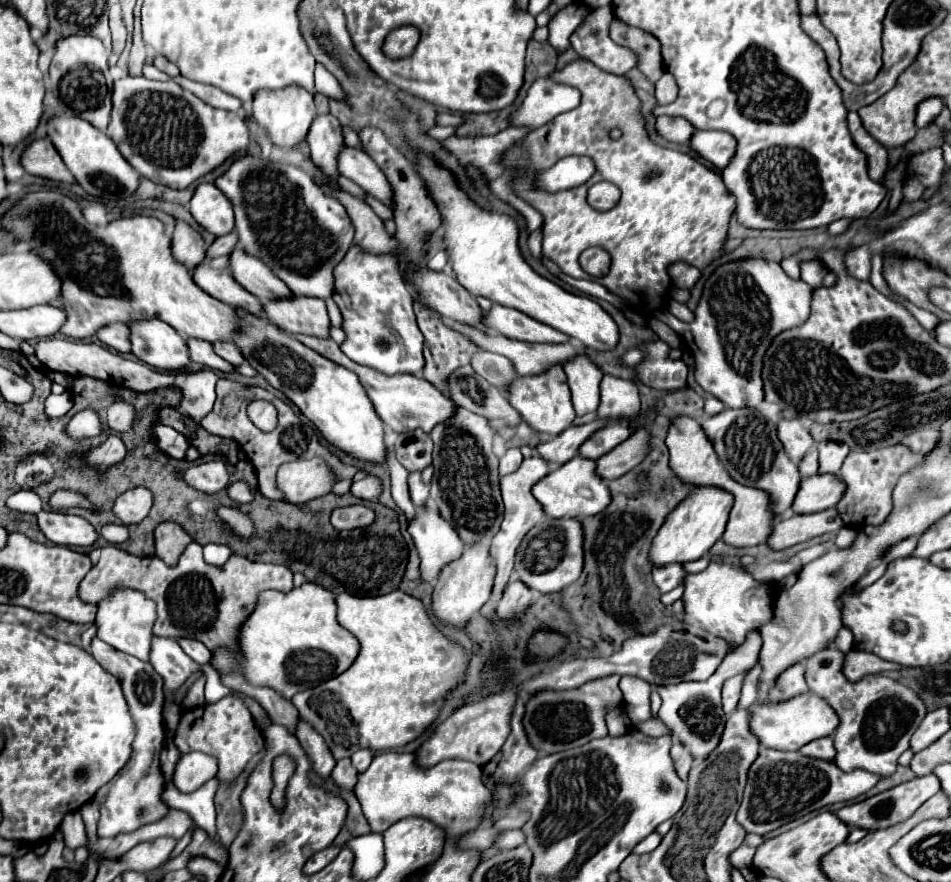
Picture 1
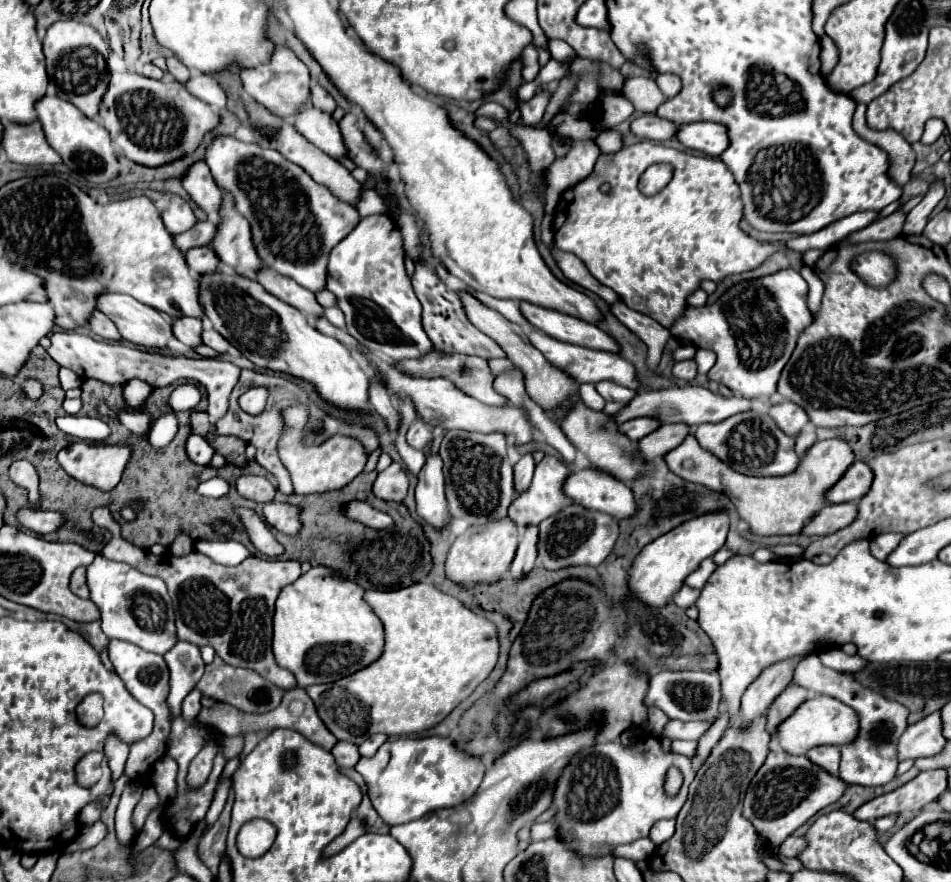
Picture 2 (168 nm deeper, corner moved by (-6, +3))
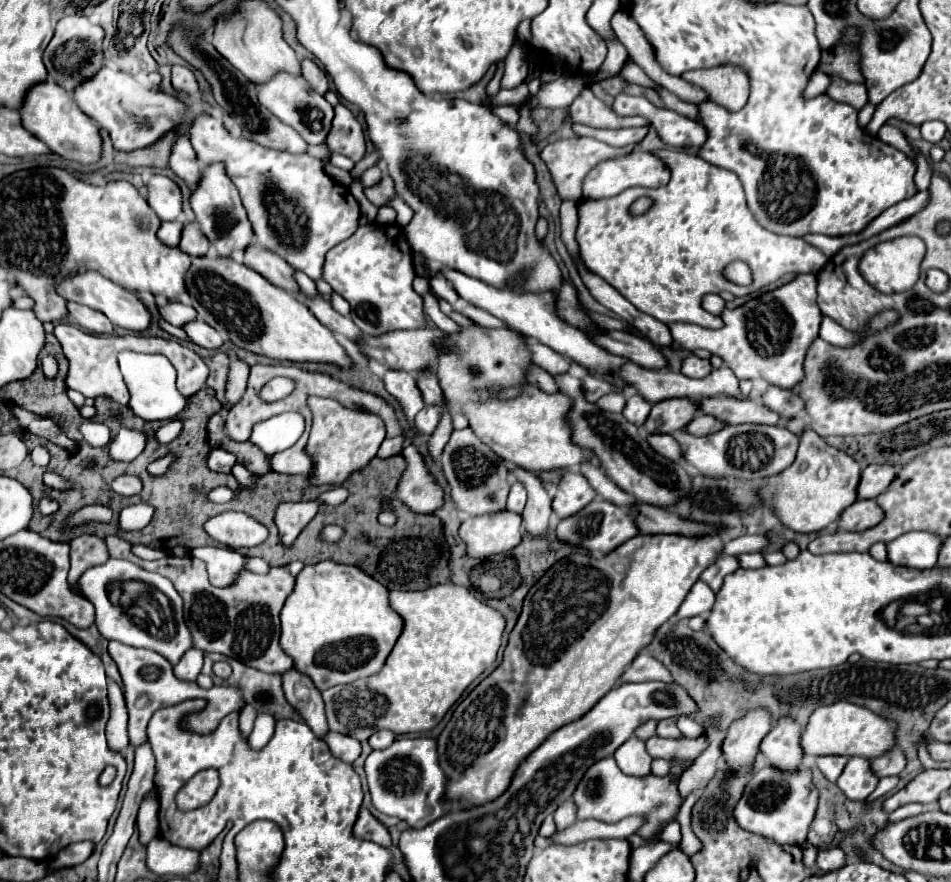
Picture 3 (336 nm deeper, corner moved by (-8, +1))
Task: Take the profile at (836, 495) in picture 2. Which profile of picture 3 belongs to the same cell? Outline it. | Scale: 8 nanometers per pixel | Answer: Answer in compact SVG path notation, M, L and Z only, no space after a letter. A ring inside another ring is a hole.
M872 464L862 470L858 498L876 498L896 480L896 468L890 464Z

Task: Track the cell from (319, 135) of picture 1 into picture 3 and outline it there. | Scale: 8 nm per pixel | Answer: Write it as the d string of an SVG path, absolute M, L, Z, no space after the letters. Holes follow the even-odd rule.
M304 58L300 62L300 68L302 68L302 76L306 76L306 80L310 80L310 84L314 84L314 88L318 88L318 92L322 92L322 94L328 92L330 78L322 66L318 66L314 60Z

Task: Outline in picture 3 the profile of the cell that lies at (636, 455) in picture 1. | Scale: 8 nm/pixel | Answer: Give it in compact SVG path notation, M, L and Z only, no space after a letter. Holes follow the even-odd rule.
M698 414L698 416L686 426L686 430L688 430L690 434L694 434L694 436L706 436L706 434L714 434L714 432L722 430L724 426L726 426L726 424L720 422L720 420L716 420L714 416Z

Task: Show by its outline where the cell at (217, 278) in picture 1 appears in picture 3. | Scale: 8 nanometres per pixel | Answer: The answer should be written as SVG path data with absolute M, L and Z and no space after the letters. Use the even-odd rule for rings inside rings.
M186 224L182 228L182 236L180 236L180 248L186 250L192 258L194 256L204 256L208 254L208 246L210 242L206 240L206 236L202 234L202 230L196 224Z

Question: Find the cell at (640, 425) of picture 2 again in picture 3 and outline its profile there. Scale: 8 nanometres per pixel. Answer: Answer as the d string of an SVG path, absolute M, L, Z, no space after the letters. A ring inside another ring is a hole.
M672 398L672 400L662 400L652 406L652 412L646 420L646 432L666 432L672 434L686 424L692 422L692 418L698 414L700 404L690 398Z

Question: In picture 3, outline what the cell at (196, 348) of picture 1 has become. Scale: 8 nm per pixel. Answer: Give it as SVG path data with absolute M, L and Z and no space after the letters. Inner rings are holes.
M176 300L166 302L164 306L160 306L158 312L160 312L160 316L164 320L168 320L174 326L182 326L182 324L186 324L186 320L194 320L196 318L196 310L192 306L186 306L186 304L176 302Z

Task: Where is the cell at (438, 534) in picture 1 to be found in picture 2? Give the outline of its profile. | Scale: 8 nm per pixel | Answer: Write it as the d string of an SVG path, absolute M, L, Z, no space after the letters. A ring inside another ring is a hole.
M426 456L426 466L420 472L416 486L416 514L438 532L450 522L444 496L442 460L438 456Z

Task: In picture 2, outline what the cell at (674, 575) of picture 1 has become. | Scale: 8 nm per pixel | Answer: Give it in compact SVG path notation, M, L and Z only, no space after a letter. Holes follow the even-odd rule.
M706 558L692 574L688 574L686 576L686 580L684 580L684 584L686 586L690 586L690 588L702 588L704 586L704 582L708 580L708 576L712 574L712 570L716 568L716 564L710 560L710 558Z

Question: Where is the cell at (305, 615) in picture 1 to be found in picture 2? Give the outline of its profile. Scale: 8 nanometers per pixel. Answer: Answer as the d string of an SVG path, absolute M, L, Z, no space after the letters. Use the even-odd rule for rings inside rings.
M326 566L310 568L296 582L280 590L276 600L276 612L272 618L272 628L274 628L272 652L274 652L276 664L280 668L290 670L296 676L296 682L300 688L306 688L312 684L336 682L372 664L382 654L382 644L384 644L382 622L368 610L362 596L364 596L364 588L340 578L334 570L328 570Z

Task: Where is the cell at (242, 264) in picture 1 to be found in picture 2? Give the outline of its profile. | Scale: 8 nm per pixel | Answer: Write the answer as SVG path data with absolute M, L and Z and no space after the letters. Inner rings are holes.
M224 194L218 234L212 246L216 254L220 252L220 262L230 266L240 276L252 276L262 268L252 244L250 224L242 214L236 212L230 194Z

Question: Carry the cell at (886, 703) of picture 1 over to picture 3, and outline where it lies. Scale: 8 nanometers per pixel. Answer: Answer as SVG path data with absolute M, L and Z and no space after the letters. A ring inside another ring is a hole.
M850 758L836 784L848 800L866 800L866 796L874 792L878 778L870 772L866 758Z

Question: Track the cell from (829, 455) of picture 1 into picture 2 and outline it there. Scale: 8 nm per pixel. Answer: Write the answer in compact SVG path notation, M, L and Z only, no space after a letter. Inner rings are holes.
M688 434L680 446L676 446L664 456L664 460L668 462L668 468L686 482L694 482L726 494L736 506L738 516L750 526L752 534L778 536L778 534L800 534L804 522L808 522L812 514L816 514L816 510L826 504L824 492L830 486L834 486L840 480L840 476L848 470L848 466L854 462L854 454L850 444L840 438L822 440L808 450L796 474L776 478L752 478L734 472L728 464L720 462L720 458L716 458L712 452L698 446L694 434Z

